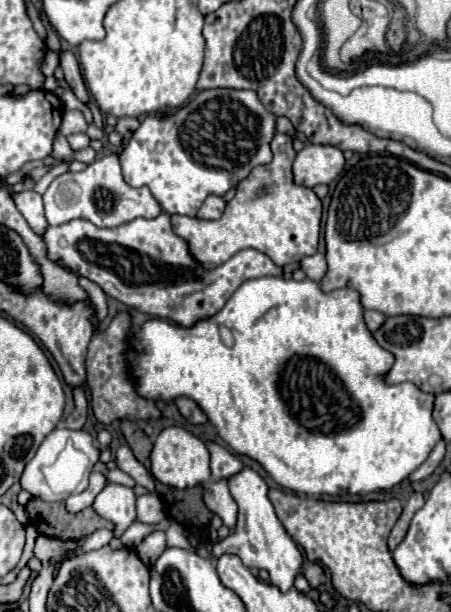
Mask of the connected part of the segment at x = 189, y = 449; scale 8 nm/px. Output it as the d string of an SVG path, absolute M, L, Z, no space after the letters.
M177 426L165 428L153 444L151 474L161 484L167 484L173 488L189 488L189 486L207 482L211 478L211 472L209 472L209 452L207 452L203 440L193 436L185 428L177 428Z

